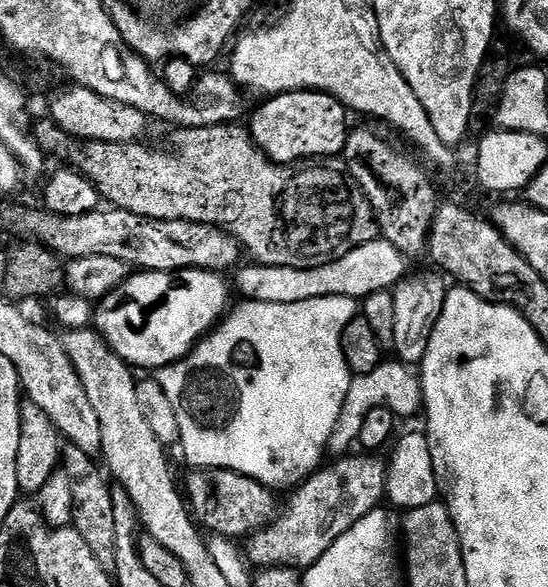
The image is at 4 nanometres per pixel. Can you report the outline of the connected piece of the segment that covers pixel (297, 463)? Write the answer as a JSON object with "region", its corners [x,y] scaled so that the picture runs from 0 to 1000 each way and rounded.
{"region":[[[602,503],[588,509],[551,509],[551,516],[471,516],[440,511],[436,518],[438,521],[431,528],[425,525],[378,574],[358,583],[358,593],[341,608],[290,630],[288,647],[296,666],[303,666],[310,687],[318,687],[328,729],[327,763],[336,765],[336,779],[350,799],[418,799],[462,813],[465,819],[491,830],[505,830],[504,826],[538,830],[586,797],[593,784],[589,779],[595,779],[599,750],[609,734],[609,721],[617,717],[624,687],[631,687],[631,666],[639,666],[646,639],[635,629],[631,612],[624,605],[624,564],[631,550],[639,550],[639,543],[653,538],[653,513],[648,506]]]}

